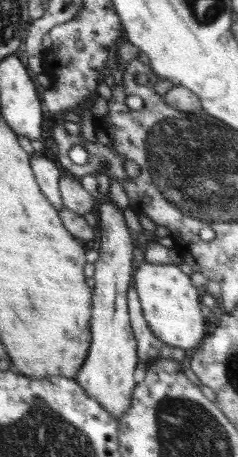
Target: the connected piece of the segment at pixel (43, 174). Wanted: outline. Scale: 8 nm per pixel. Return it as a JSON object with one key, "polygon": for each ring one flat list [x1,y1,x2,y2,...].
{"polygon":[[35,153,31,155,31,167,38,177,38,185,41,187,42,193,59,210,64,208,58,185,59,179,62,177,62,170,56,162,45,157,43,153]]}

